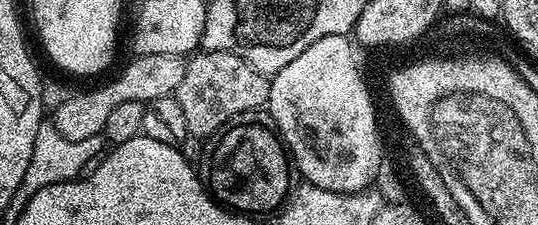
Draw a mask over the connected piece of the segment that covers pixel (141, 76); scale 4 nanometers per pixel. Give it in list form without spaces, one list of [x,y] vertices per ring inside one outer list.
[[[149,54],[135,56],[123,68],[123,73],[116,80],[95,88],[92,92],[79,92],[76,96],[67,96],[55,108],[53,122],[61,134],[70,140],[84,140],[100,135],[110,112],[121,102],[146,102],[173,96],[181,78],[185,78],[187,60],[173,54]]]

